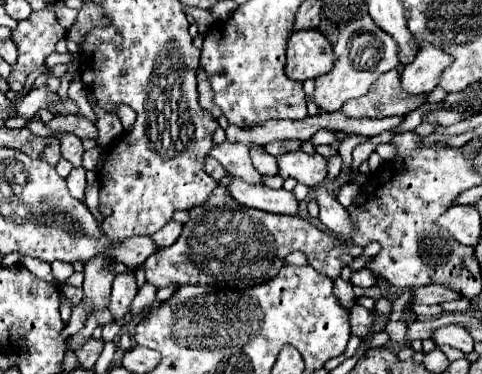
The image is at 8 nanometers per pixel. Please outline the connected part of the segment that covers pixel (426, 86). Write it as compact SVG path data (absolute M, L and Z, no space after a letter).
M422 46L414 62L404 66L400 82L402 90L408 92L410 96L430 94L438 86L440 70L444 70L444 66L448 66L450 62L452 60L442 50L434 46Z

